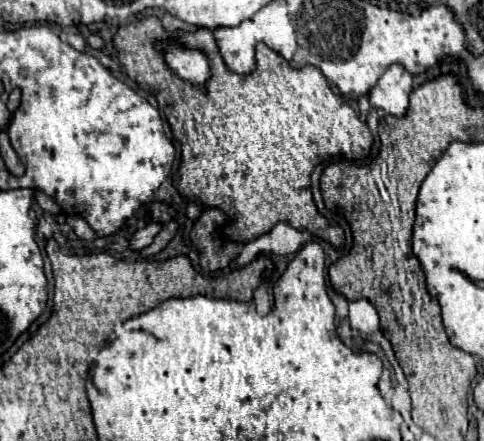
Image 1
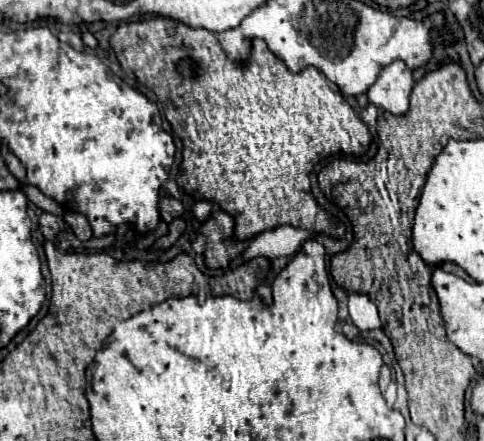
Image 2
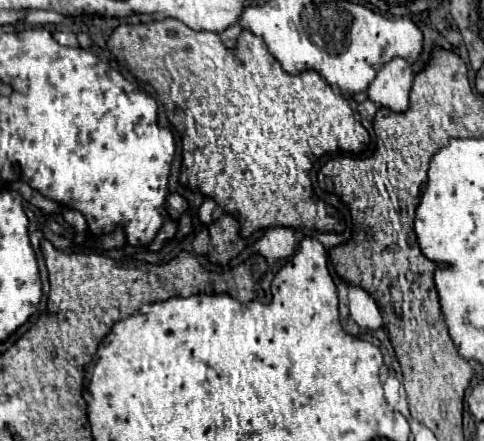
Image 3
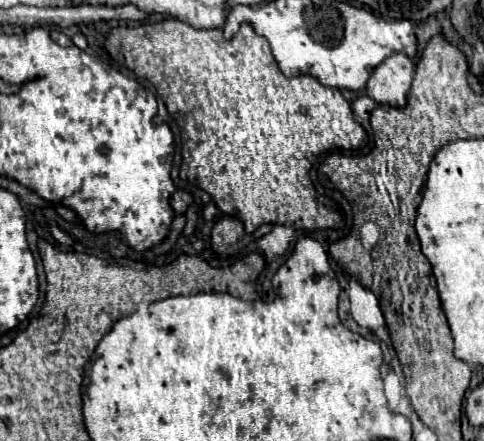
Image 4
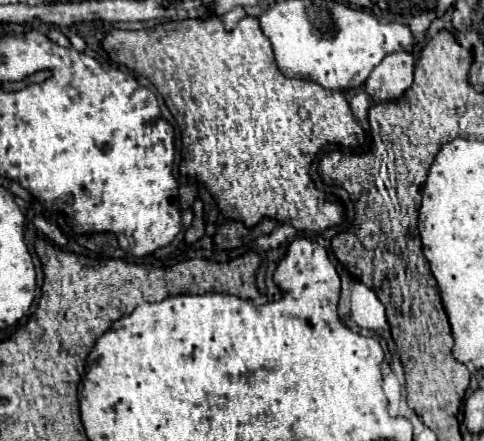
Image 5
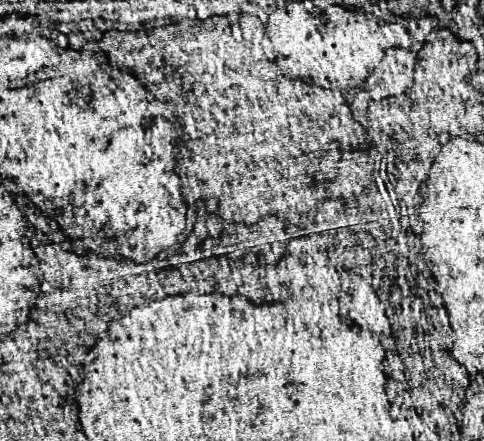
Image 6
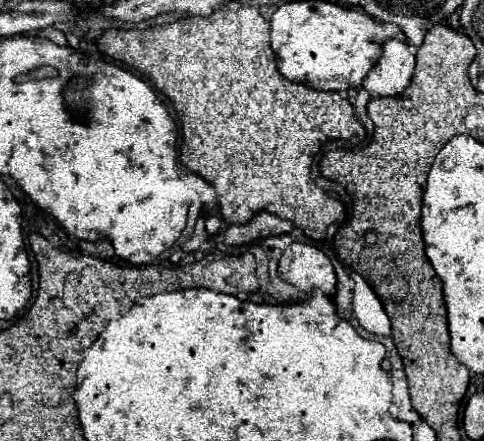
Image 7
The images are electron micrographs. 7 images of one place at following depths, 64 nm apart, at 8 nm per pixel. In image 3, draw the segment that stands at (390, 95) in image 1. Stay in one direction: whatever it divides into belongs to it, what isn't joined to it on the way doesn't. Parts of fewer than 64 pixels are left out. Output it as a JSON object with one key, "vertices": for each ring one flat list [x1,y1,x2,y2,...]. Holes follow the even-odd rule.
{"vertices":[[392,58,378,70,368,88,368,98,392,112,406,112,412,80,414,72,410,64,404,58]]}

